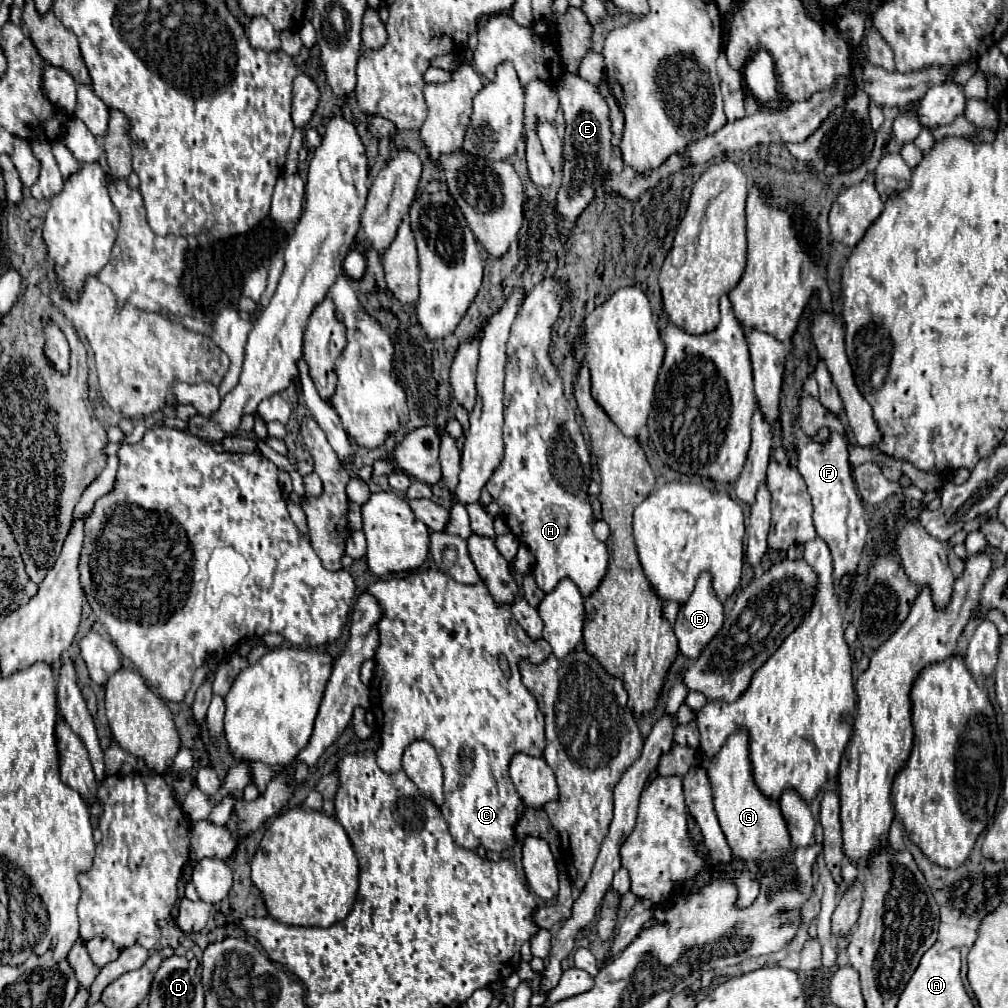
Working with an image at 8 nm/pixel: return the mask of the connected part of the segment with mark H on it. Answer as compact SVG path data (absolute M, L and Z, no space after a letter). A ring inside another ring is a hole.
M543 280L531 294L527 294L511 326L507 348L515 350L519 396L505 406L505 458L485 488L499 504L509 530L515 538L519 538L519 542L529 546L535 556L533 576L537 586L543 592L551 592L559 580L569 578L577 584L583 596L589 596L607 574L609 552L607 546L593 534L595 520L587 500L587 486L591 480L589 450L579 424L575 422L573 408L563 396L561 378L547 354L563 296L565 288L561 288L557 280ZM539 362L553 368L553 392L547 388L547 378L537 368ZM539 404L545 404L549 410L545 424L539 424L535 418Z

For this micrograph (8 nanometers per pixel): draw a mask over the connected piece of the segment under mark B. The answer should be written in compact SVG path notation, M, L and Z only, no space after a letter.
M701 574L693 594L679 608L673 624L679 640L679 652L687 658L699 658L701 650L723 626L723 604L717 600L711 588L709 574Z

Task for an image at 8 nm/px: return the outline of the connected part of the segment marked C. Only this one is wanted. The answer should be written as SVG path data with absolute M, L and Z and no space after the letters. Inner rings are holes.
M419 570L413 572L405 578L391 578L391 580L379 580L375 584L371 584L367 588L367 592L371 596L375 596L375 600L379 602L379 606L383 608L383 616L377 624L379 630L379 646L375 650L375 670L373 670L373 678L371 678L371 706L373 706L373 714L375 714L375 722L381 734L381 748L377 750L377 764L381 770L385 770L387 774L395 774L401 770L401 756L403 750L413 742L413 740L427 740L435 746L439 760L443 767L444 778L444 804L441 806L441 812L449 824L449 832L453 836L453 840L457 842L457 846L463 848L479 848L483 846L485 850L493 850L493 852L503 852L505 848L515 844L515 824L523 812L523 802L519 798L519 794L515 792L515 786L509 778L509 758L517 752L525 752L525 754L533 754L533 756L541 756L541 750L545 748L545 730L543 730L543 714L537 706L537 700L529 694L529 690L525 690L523 682L521 682L521 674L517 674L517 658L527 658L531 662L543 662L547 656L551 656L551 646L549 642L545 642L545 638L533 640L527 636L527 632L517 624L517 620L511 616L511 606L509 604L497 604L493 600L493 596L489 594L487 586L483 582L477 584L459 584L455 582L449 574L439 572L439 570ZM501 656L507 660L509 670L503 672L499 660ZM465 752L469 752L469 766L463 766L463 756Z

